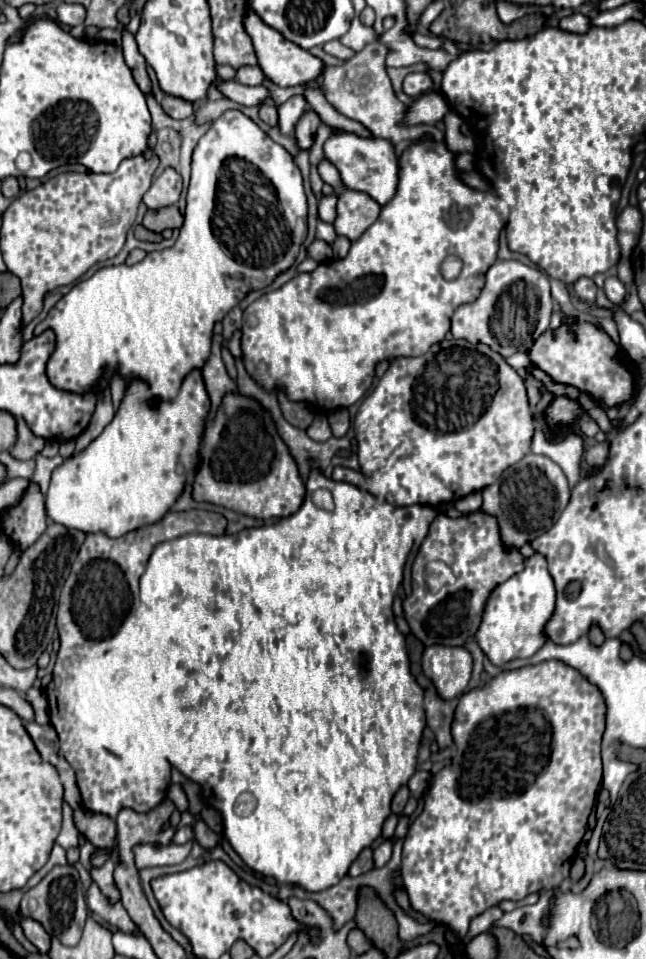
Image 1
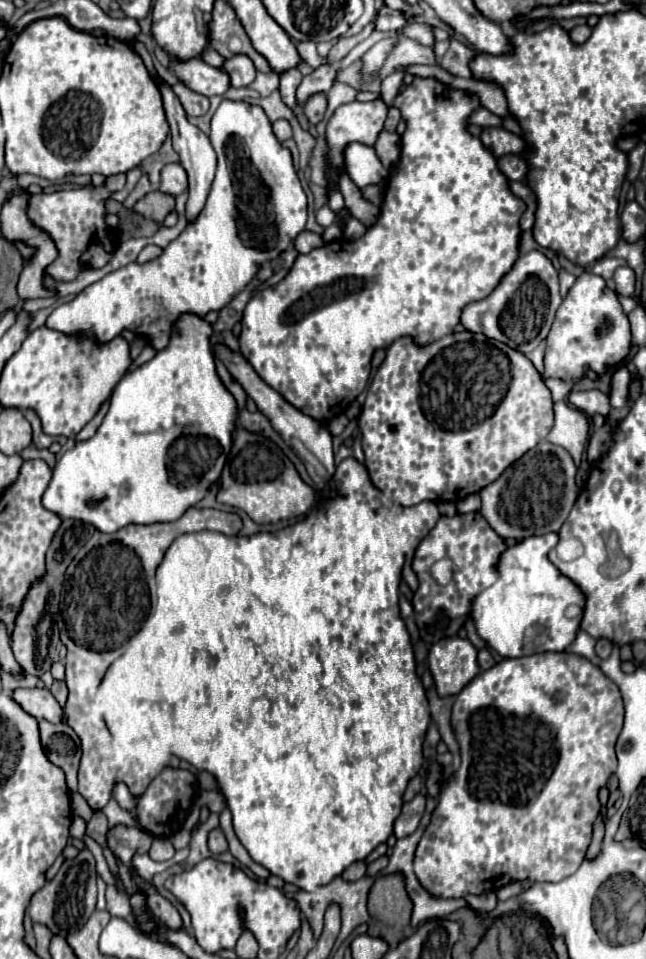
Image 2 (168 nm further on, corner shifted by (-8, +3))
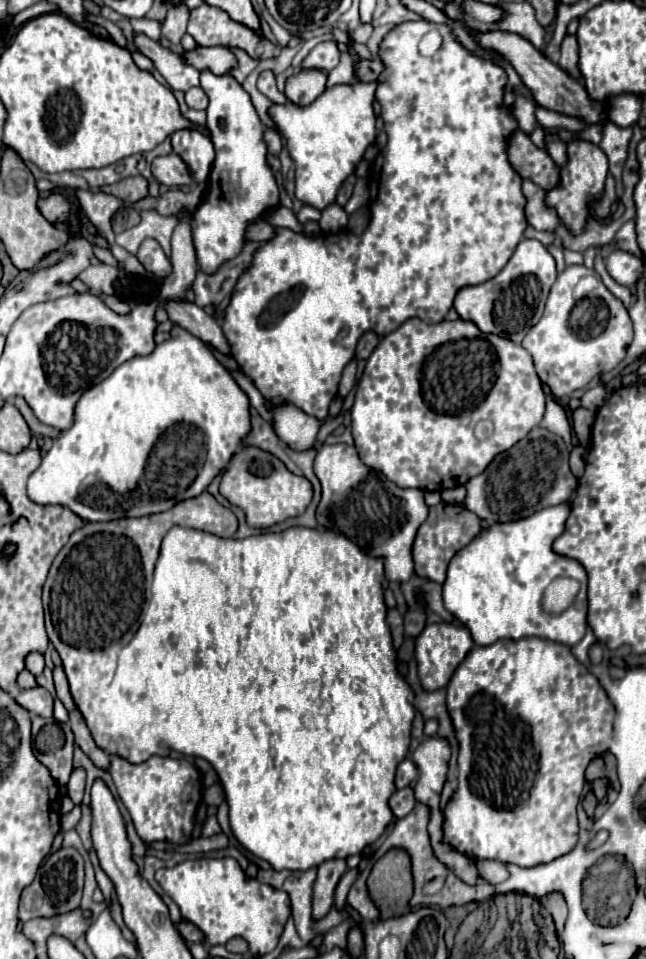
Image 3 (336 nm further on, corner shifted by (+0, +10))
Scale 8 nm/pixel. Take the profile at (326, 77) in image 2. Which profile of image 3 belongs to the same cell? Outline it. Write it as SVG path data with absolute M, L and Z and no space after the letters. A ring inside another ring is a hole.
M328 40L328 42L320 42L304 60L304 68L320 68L330 72L336 64L340 62L340 50L338 50L338 42L336 40Z

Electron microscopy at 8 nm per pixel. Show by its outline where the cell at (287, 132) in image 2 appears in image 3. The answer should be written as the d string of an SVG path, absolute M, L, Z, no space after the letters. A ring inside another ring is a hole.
M268 128L268 130L264 132L264 142L266 142L270 154L274 154L274 156L280 154L280 150L282 150L282 140L280 140L280 136L278 136L272 128Z

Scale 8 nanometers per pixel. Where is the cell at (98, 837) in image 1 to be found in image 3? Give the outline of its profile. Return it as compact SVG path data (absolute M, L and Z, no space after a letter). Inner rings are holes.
M180 922L180 924L178 924L178 932L182 934L182 938L184 938L186 942L204 942L202 932L200 932L194 924L190 924L190 922Z

